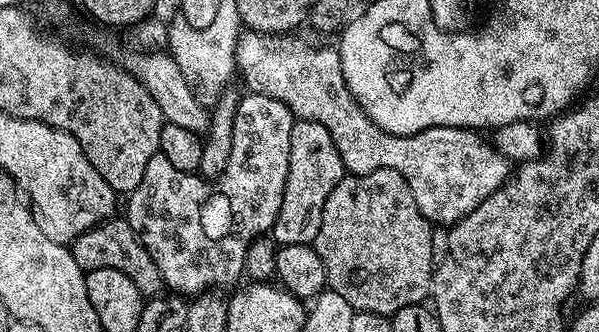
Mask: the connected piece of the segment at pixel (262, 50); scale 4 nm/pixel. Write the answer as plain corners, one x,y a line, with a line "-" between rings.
245,29
237,40
236,69
239,77
244,77
247,89
253,94
270,96
274,100
282,100
286,108
290,108
293,119
314,120
330,132
334,140
334,148
338,148
338,156
342,156
342,164
348,174
365,174
380,168
390,168
401,174
406,181
422,216
441,227
451,227
453,222
462,220
486,196
490,196
510,177
510,162
495,145
483,142
481,135
474,130
465,130
463,126
435,126
426,128
417,134
398,136
378,128
361,110
354,100
350,88
346,84
346,76
342,76
342,60
339,49
328,46
311,46
296,36
277,36
261,34
259,30

